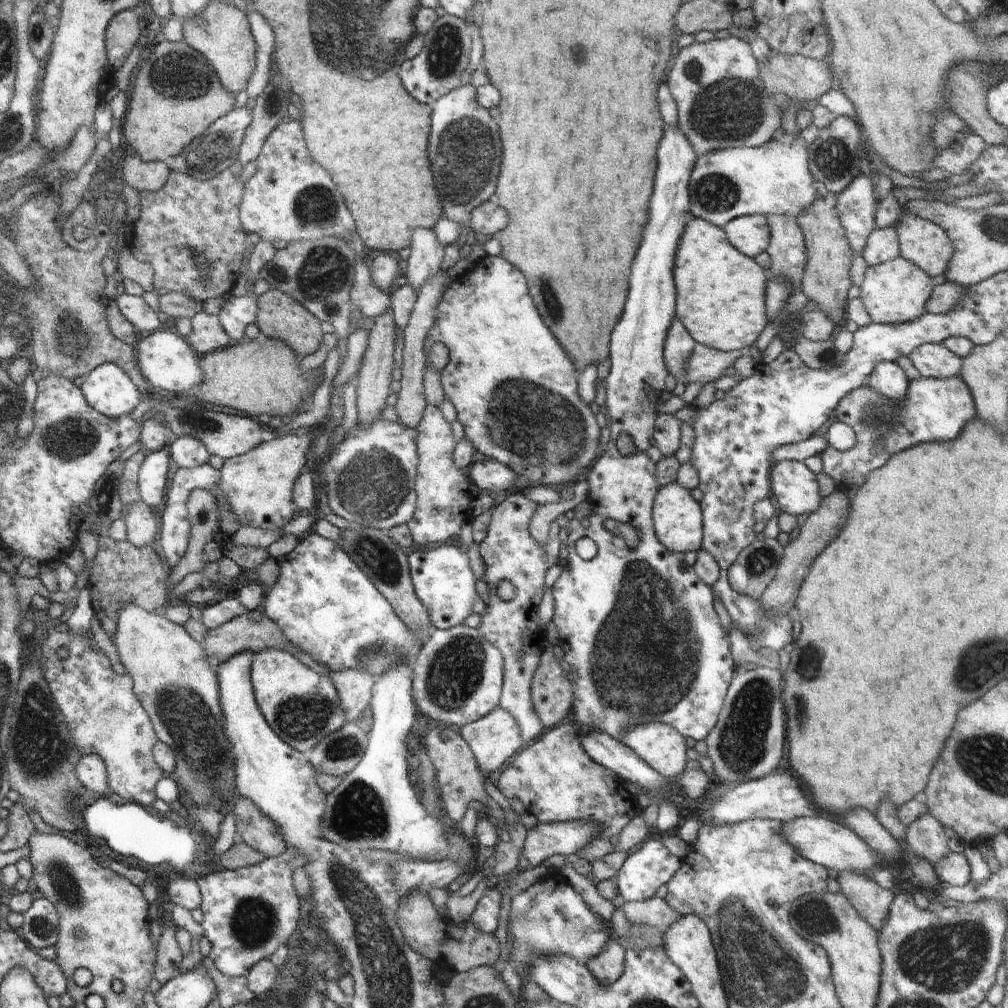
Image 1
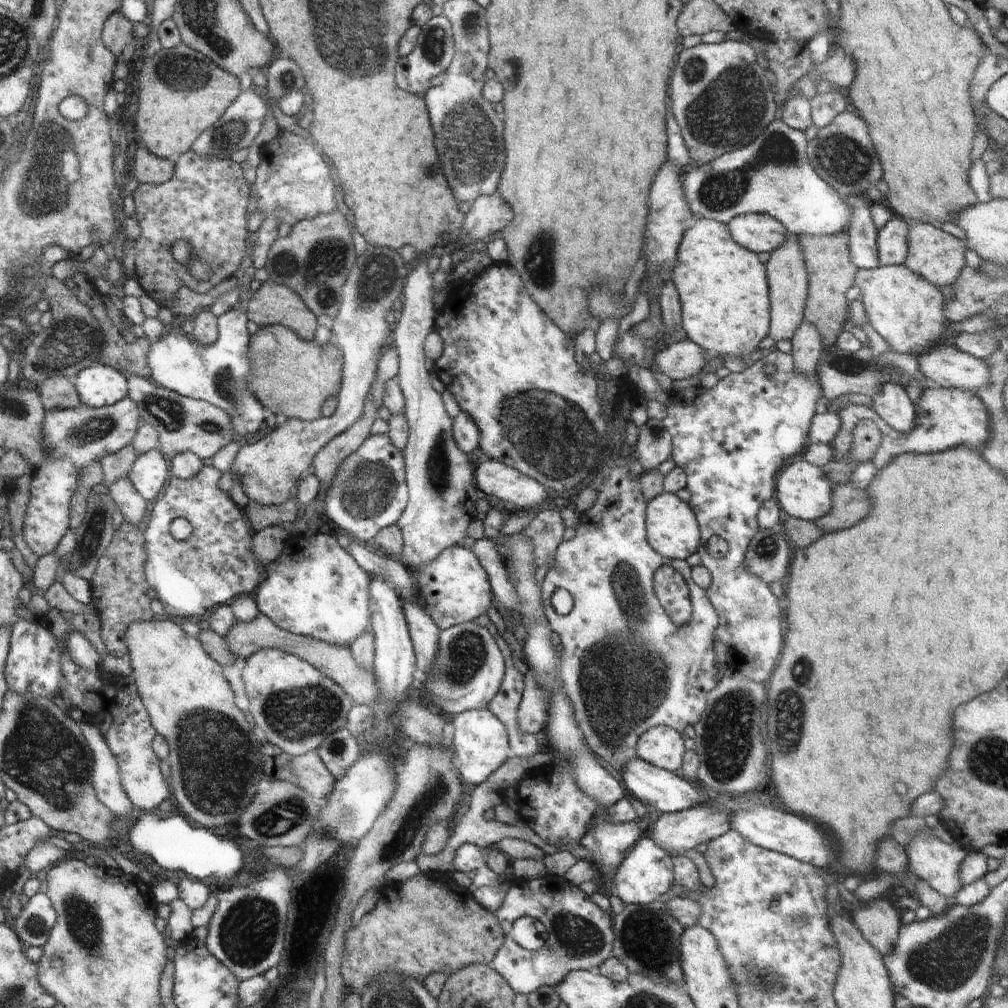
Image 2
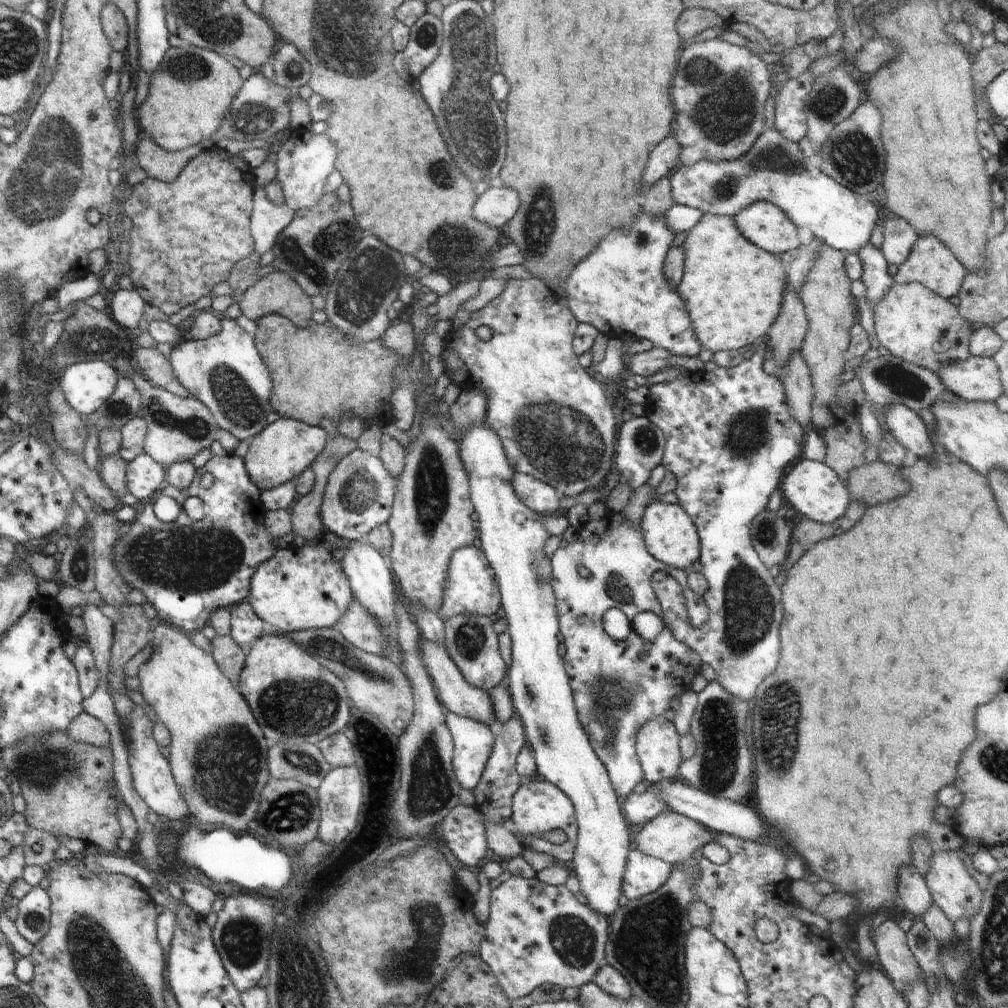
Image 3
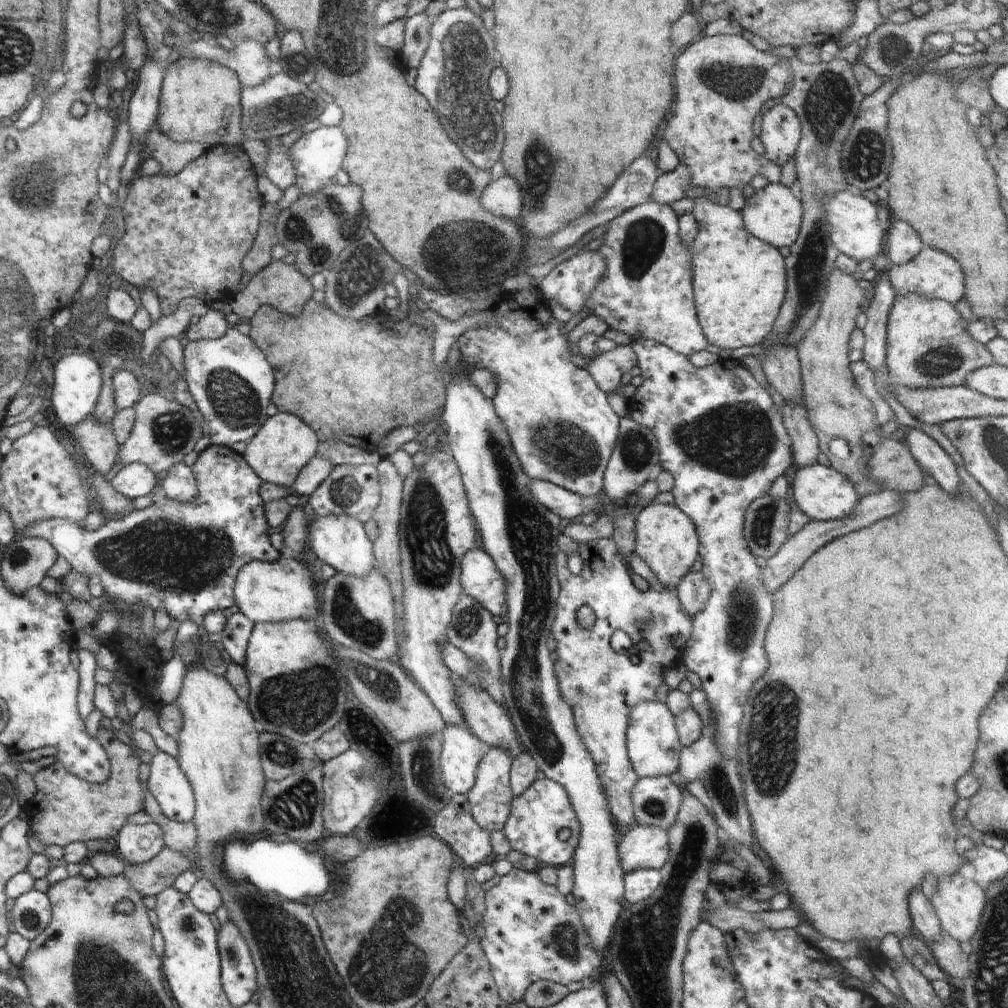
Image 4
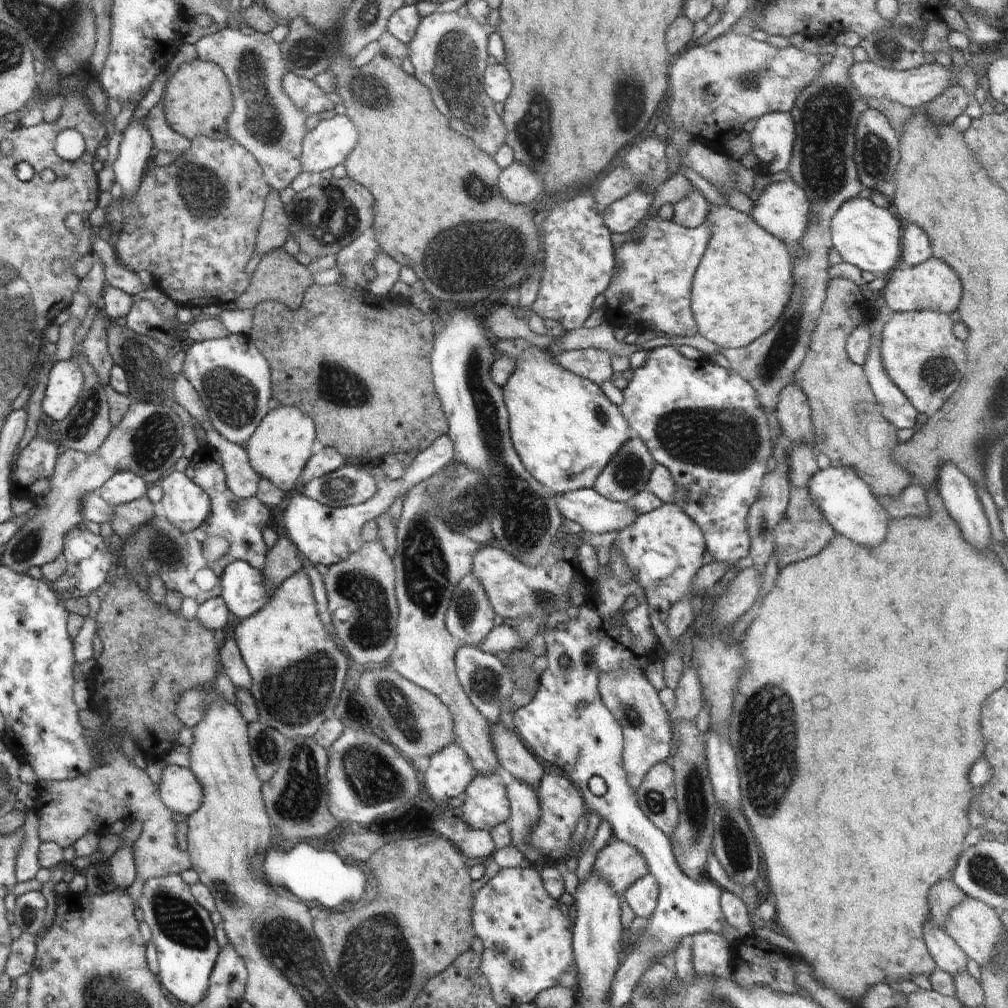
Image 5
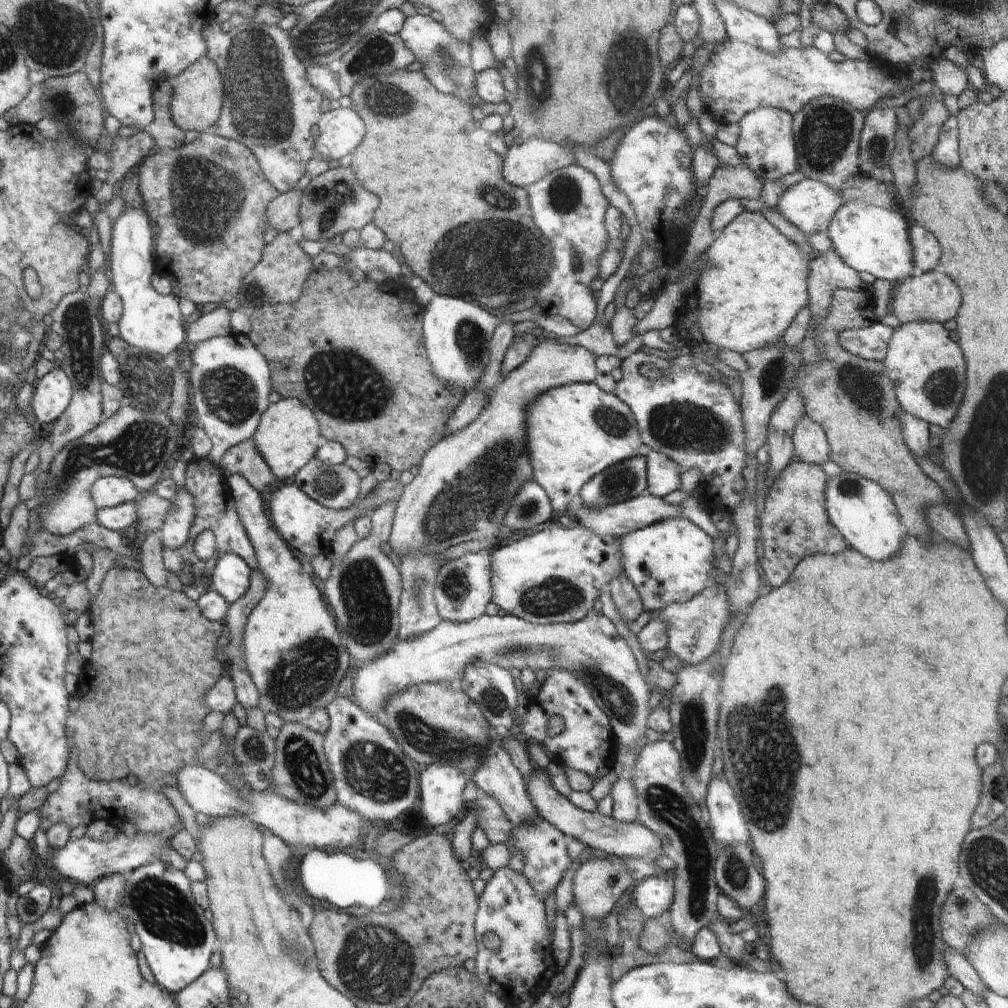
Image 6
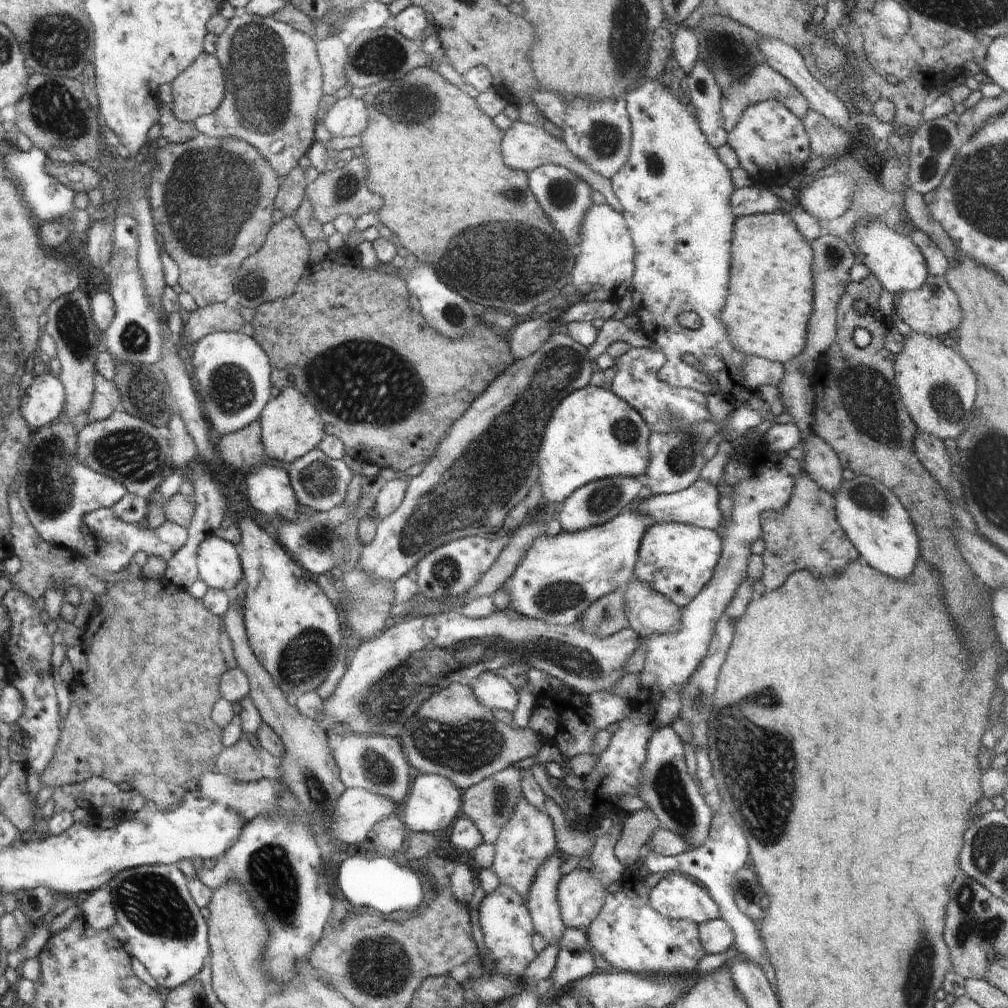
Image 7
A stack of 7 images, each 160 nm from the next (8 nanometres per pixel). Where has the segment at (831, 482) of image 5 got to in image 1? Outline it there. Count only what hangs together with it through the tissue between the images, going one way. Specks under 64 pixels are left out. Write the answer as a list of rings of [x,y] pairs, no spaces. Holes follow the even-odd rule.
[[[782,461],[771,468],[771,498],[776,508],[798,516],[816,510],[820,497],[817,475],[803,461]]]

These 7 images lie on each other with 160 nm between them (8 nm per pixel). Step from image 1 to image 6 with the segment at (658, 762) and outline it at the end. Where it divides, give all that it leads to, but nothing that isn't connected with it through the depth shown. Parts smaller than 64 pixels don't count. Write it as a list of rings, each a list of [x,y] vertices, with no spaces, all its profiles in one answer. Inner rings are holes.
[[[590,609],[584,618],[573,623],[554,623],[553,625],[539,625],[536,623],[526,622],[514,615],[500,616],[484,614],[474,621],[467,623],[451,623],[450,621],[442,621],[435,629],[422,634],[418,638],[411,641],[397,641],[397,645],[385,655],[377,658],[375,661],[368,663],[364,668],[359,669],[354,682],[354,696],[360,704],[360,710],[364,711],[372,718],[380,716],[380,709],[387,703],[389,696],[396,691],[419,685],[422,683],[457,683],[462,676],[464,669],[471,662],[486,661],[490,664],[502,667],[503,669],[532,668],[533,670],[548,670],[562,667],[567,671],[570,670],[582,679],[587,687],[591,690],[595,703],[608,715],[612,730],[618,742],[617,752],[613,755],[613,764],[618,776],[617,780],[612,784],[610,793],[613,796],[612,817],[620,822],[631,823],[637,822],[639,818],[637,804],[637,790],[633,785],[633,768],[639,757],[640,750],[644,748],[648,741],[652,738],[647,726],[647,718],[651,713],[650,696],[651,692],[647,684],[644,682],[644,676],[636,663],[636,659],[628,647],[628,643],[618,635],[614,624],[602,613],[598,613],[596,609]],[[638,746],[639,752],[634,748]]]

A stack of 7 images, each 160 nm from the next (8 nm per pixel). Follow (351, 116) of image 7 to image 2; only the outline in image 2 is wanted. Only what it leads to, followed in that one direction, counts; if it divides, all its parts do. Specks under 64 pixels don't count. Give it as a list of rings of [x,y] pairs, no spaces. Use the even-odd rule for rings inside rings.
[[[281,131],[271,142],[268,142],[268,156],[263,158],[256,171],[256,181],[252,189],[258,198],[258,207],[262,214],[273,215],[279,223],[294,225],[308,218],[316,218],[320,214],[328,214],[336,210],[334,190],[336,184],[330,176],[330,163],[312,146],[292,132]]]

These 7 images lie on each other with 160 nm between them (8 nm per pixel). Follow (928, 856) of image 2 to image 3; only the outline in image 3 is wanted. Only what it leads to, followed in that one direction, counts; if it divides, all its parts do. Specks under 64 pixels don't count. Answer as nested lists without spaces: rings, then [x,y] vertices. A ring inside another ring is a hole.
[[[960,849],[936,851],[926,873],[925,881],[931,894],[931,901],[936,903],[953,923],[962,915],[974,916],[978,912],[983,890],[968,873]]]

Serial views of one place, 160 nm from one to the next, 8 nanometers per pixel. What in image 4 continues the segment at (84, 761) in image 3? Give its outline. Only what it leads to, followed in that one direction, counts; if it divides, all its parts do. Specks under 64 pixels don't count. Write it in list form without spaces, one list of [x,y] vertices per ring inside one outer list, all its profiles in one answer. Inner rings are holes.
[[[102,726],[97,732],[97,738],[110,759],[111,776],[108,781],[99,785],[89,783],[58,762],[33,774],[37,793],[32,800],[35,812],[31,826],[46,846],[65,847],[68,843],[84,843],[88,839],[114,839],[132,814],[144,810],[143,796],[146,788],[138,779],[141,762],[129,742],[115,730]]]

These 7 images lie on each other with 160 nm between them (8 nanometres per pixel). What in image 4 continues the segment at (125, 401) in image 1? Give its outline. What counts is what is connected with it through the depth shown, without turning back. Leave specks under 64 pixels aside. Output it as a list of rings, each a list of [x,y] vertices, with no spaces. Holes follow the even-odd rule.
[[[87,351],[82,354],[70,353],[62,357],[53,369],[54,384],[50,391],[51,406],[56,416],[68,426],[75,427],[93,414],[100,402],[104,386],[103,370],[97,357]]]

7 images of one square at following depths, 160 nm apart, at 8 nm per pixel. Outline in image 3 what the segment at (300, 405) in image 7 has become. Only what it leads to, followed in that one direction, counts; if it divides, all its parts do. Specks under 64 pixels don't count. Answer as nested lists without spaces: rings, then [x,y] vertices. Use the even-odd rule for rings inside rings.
[[[282,417],[269,424],[251,440],[249,449],[243,457],[248,476],[256,483],[259,492],[284,485],[294,476],[304,473],[310,464],[314,464],[316,457],[325,449],[324,444],[326,426],[311,427],[308,423]]]

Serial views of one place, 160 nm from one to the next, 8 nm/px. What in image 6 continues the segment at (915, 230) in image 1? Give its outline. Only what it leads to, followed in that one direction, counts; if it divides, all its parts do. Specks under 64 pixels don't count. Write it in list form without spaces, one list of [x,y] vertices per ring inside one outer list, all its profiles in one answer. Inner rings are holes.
[[[940,268],[926,271],[921,275],[910,275],[891,295],[893,314],[902,324],[922,321],[936,321],[951,325],[962,306],[962,295],[959,286]]]

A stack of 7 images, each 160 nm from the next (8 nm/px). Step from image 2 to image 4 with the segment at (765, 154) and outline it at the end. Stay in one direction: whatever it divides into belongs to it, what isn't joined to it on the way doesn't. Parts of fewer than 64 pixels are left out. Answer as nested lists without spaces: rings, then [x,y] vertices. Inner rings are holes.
[[[682,164],[668,173],[662,173],[660,178],[655,180],[651,200],[667,205],[678,202],[685,197],[686,188],[690,185],[694,186],[691,178],[691,170]],[[846,188],[823,200],[824,216],[828,221],[829,234],[834,246],[840,253],[846,254],[855,264],[864,259],[874,262],[875,256],[882,252],[882,240],[886,236],[886,227],[876,216],[877,204],[874,204],[858,191]]]

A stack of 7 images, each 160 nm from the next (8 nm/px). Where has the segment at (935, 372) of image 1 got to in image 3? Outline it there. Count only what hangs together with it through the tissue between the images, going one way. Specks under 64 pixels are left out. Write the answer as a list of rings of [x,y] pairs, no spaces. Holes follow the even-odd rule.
[[[970,355],[967,359],[946,363],[937,376],[950,393],[969,401],[994,403],[1003,392],[993,357]]]

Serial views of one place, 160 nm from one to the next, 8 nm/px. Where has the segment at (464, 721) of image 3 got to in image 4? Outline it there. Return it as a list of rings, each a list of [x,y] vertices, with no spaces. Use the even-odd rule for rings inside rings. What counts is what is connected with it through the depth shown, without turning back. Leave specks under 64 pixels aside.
[[[447,723],[440,736],[443,781],[454,794],[466,796],[475,786],[479,765],[490,747],[466,725]]]

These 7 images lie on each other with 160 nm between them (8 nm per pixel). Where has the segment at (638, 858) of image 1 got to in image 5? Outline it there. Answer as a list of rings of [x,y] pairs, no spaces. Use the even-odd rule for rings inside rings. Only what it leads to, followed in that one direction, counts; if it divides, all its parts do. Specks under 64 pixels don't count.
[[[646,874],[624,892],[622,901],[628,903],[636,917],[648,919],[657,907],[658,896],[659,885],[654,877]]]

